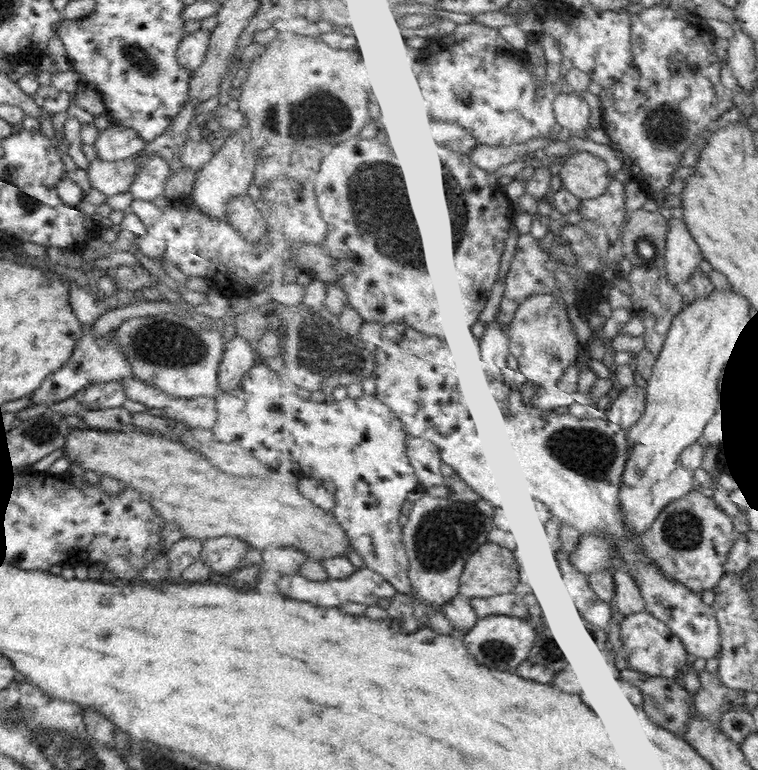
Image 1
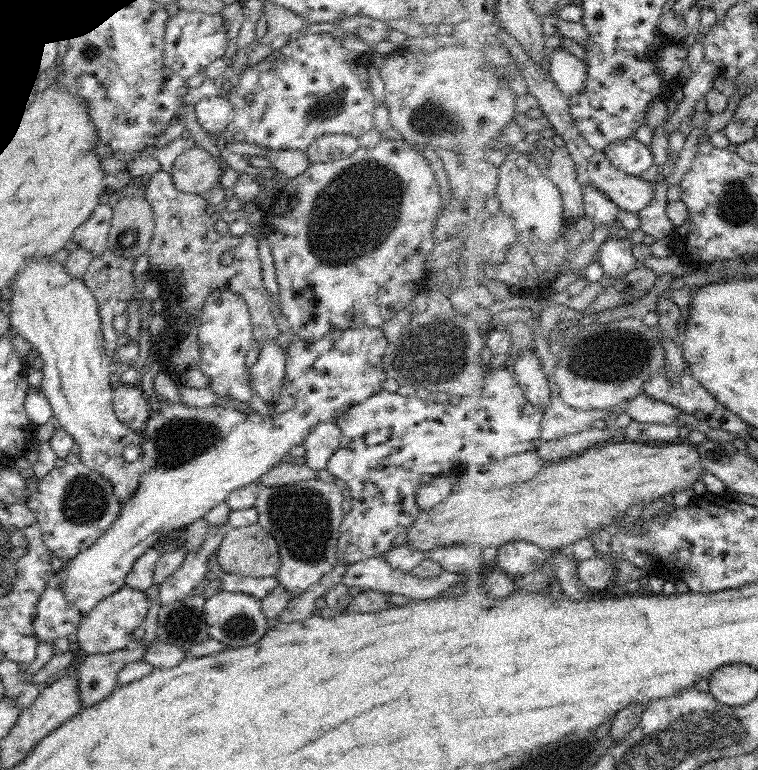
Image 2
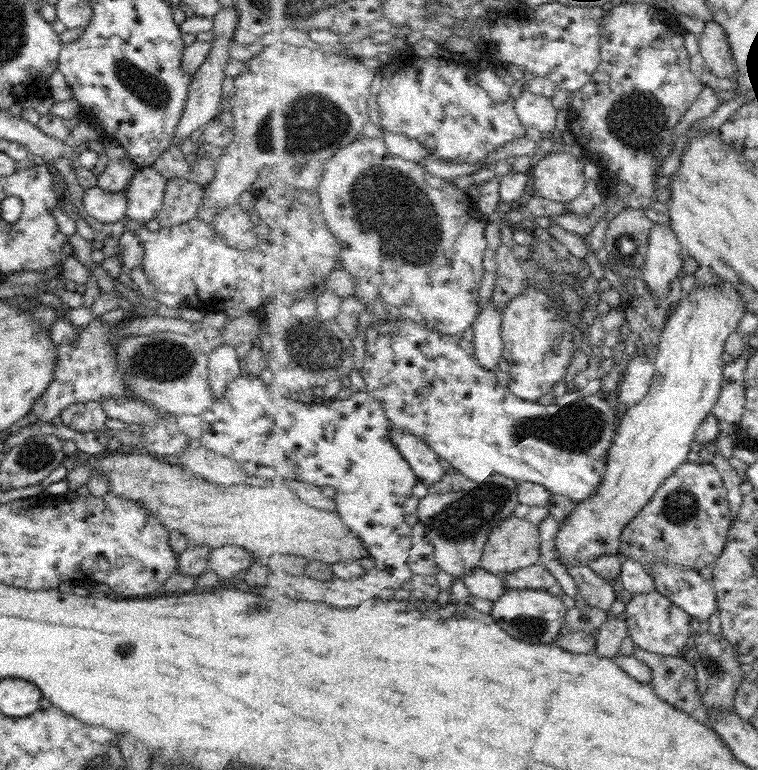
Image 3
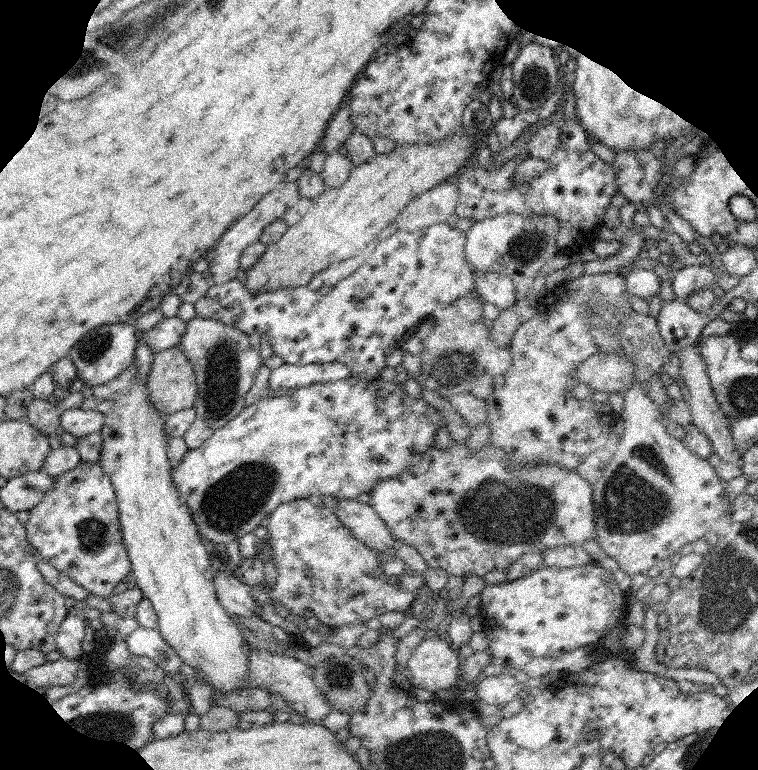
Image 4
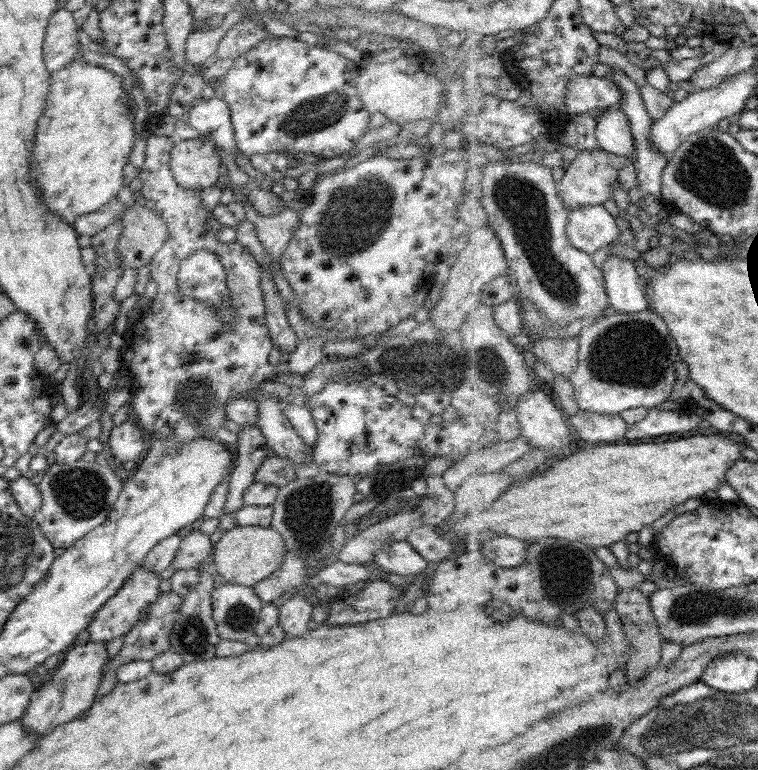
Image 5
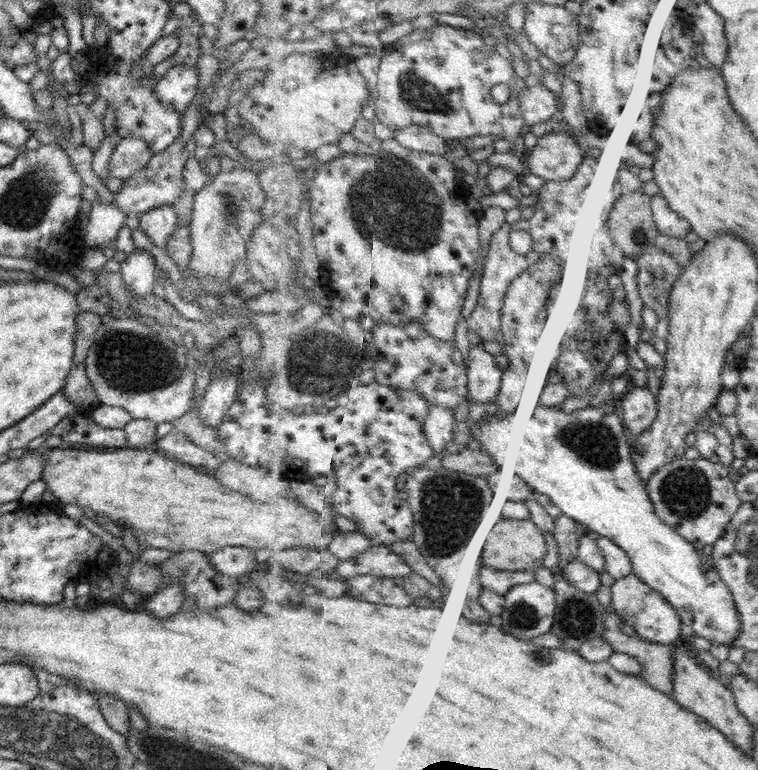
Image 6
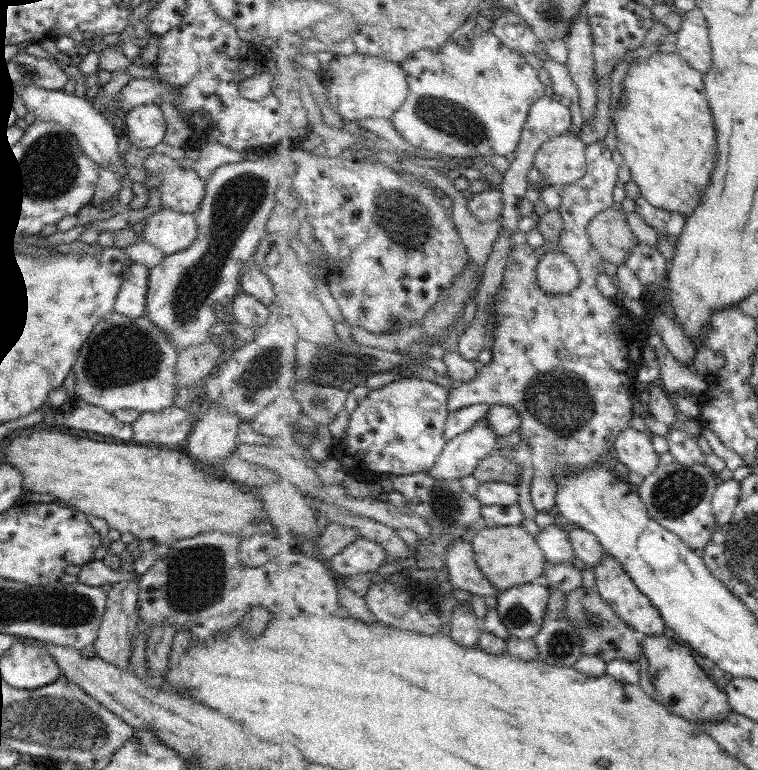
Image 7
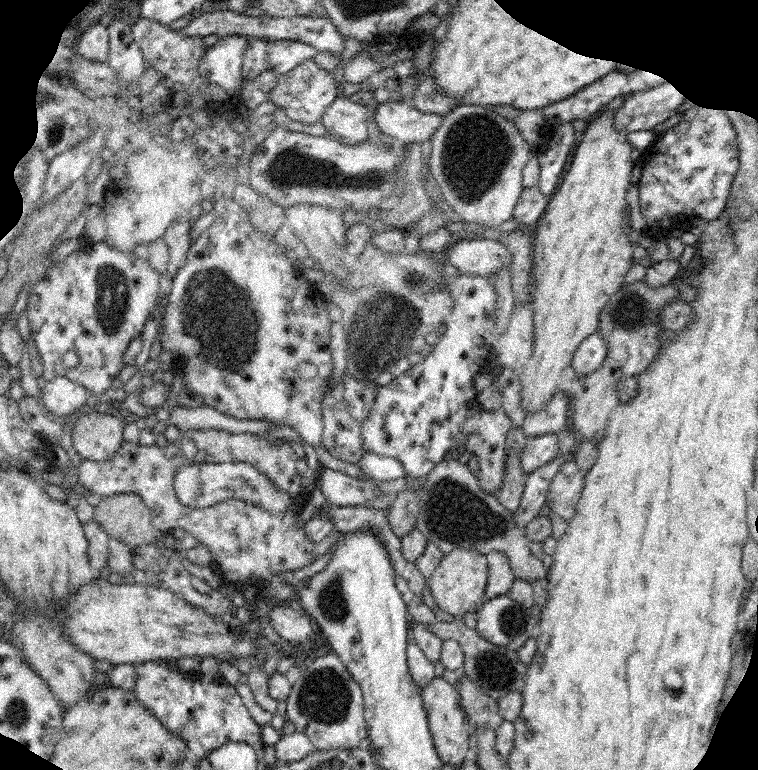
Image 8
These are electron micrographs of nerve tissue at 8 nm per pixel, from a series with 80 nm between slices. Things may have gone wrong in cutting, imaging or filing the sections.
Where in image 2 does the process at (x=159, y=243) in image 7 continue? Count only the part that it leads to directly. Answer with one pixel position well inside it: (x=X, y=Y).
(x=598, y=207)

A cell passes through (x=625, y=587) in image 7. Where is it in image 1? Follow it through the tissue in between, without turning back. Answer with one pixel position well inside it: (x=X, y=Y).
(x=652, y=647)

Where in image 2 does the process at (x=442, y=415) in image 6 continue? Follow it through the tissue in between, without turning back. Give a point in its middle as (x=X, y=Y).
(x=319, y=443)

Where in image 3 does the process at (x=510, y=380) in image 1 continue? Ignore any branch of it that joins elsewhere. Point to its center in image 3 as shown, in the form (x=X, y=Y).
(x=488, y=330)

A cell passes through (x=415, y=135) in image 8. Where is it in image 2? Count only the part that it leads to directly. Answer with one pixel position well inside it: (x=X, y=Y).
(x=616, y=259)

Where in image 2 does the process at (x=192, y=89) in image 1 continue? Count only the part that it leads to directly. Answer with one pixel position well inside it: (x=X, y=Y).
(x=513, y=9)

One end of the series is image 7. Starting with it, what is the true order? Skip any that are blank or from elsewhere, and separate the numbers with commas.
7, 5, 8, 6, 2, 1, 3, 4

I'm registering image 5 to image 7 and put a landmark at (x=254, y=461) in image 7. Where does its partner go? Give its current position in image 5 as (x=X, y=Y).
(x=503, y=461)

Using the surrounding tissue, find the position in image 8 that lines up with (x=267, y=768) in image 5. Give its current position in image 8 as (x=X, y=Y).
(x=655, y=672)

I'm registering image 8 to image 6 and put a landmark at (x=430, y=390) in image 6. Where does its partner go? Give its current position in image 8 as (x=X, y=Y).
(x=364, y=440)

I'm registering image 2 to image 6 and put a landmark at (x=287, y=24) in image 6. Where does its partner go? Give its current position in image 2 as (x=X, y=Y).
(x=460, y=19)

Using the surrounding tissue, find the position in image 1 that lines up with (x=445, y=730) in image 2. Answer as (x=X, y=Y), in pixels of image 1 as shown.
(x=277, y=735)

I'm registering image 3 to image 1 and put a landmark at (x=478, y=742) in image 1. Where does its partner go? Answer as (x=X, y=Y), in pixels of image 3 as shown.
(x=515, y=717)

